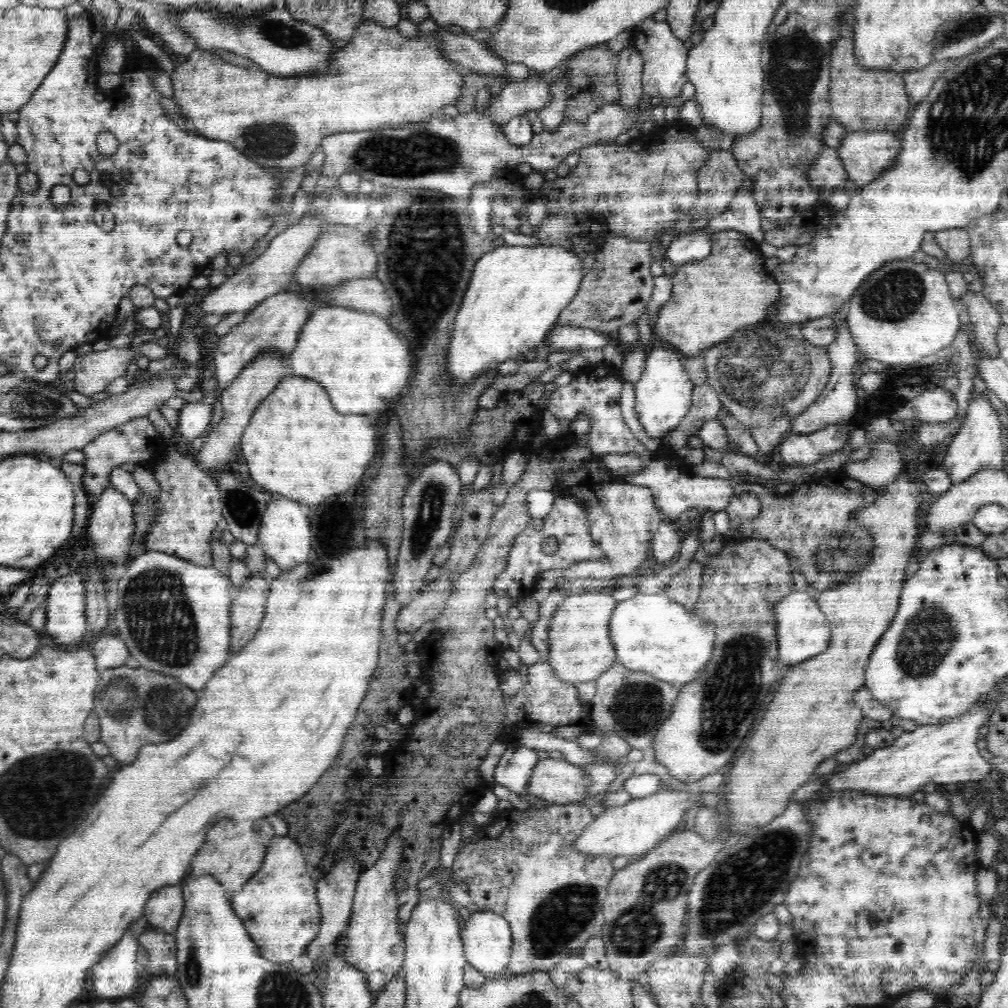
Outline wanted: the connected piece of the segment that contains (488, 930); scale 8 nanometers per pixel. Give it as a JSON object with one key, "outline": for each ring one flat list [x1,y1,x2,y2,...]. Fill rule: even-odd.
{"outline":[[474,909,464,922,460,933,464,956,469,964,483,972,490,979,503,976,512,954,512,932,509,922,500,914,492,911]]}

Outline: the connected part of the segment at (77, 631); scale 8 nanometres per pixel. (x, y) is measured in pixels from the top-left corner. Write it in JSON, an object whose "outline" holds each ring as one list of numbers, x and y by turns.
{"outline":[[78,571,58,578,51,584,46,600,48,612,44,628,44,634,50,643,64,648,72,648,82,643,87,627,86,592,85,579]]}

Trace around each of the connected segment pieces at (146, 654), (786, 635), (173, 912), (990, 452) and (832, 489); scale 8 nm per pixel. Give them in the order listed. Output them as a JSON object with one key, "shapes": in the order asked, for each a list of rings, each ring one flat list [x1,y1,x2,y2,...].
{"shapes":[[[148,550,136,555,126,566,125,573,119,581,118,608,111,615,117,636,142,668,172,676,192,690,203,689,230,656,230,606,234,589,229,577,213,566,197,565,172,553]],[[792,592,775,607,778,653,782,664,798,664,825,652,831,642,833,631,826,616,807,592]],[[168,885,155,890,143,912,148,927,159,932,173,933,182,918,184,902,180,886]],[[979,391,972,394,972,400,970,400,964,416,964,424,952,438,948,439,948,450,943,456,941,464,951,476,950,480,953,484,964,482,966,478,972,478,982,468,991,468,992,470,1005,468,1007,454,1005,439,1001,431,1001,417,1003,416,996,412,983,393]],[[834,472,829,476,810,478,799,485,796,484,792,491,780,497,774,495,774,492,769,491,765,485,758,482,738,484,734,490,738,490,739,494,753,492,758,496,762,505,759,515,737,526,736,531,743,534,744,537,766,539,772,547,786,552,793,571,802,573,806,577,808,585,819,592,848,581,868,564,868,560,870,560,868,554,872,550,872,539,870,539,870,531,856,521,856,512,864,506,876,503,878,488,854,480,846,472]]]}

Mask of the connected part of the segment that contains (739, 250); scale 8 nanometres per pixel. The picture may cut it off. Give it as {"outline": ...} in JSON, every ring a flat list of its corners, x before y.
{"outline":[[734,230,717,231,713,234,713,246,706,258,688,262,677,268,672,277,672,293,658,311,653,326,656,340,672,344,681,356,700,355,702,350,730,339,734,332,746,324,762,321,774,309,780,296,780,287,769,275,765,267,765,256,760,244,752,241,746,234]]}

